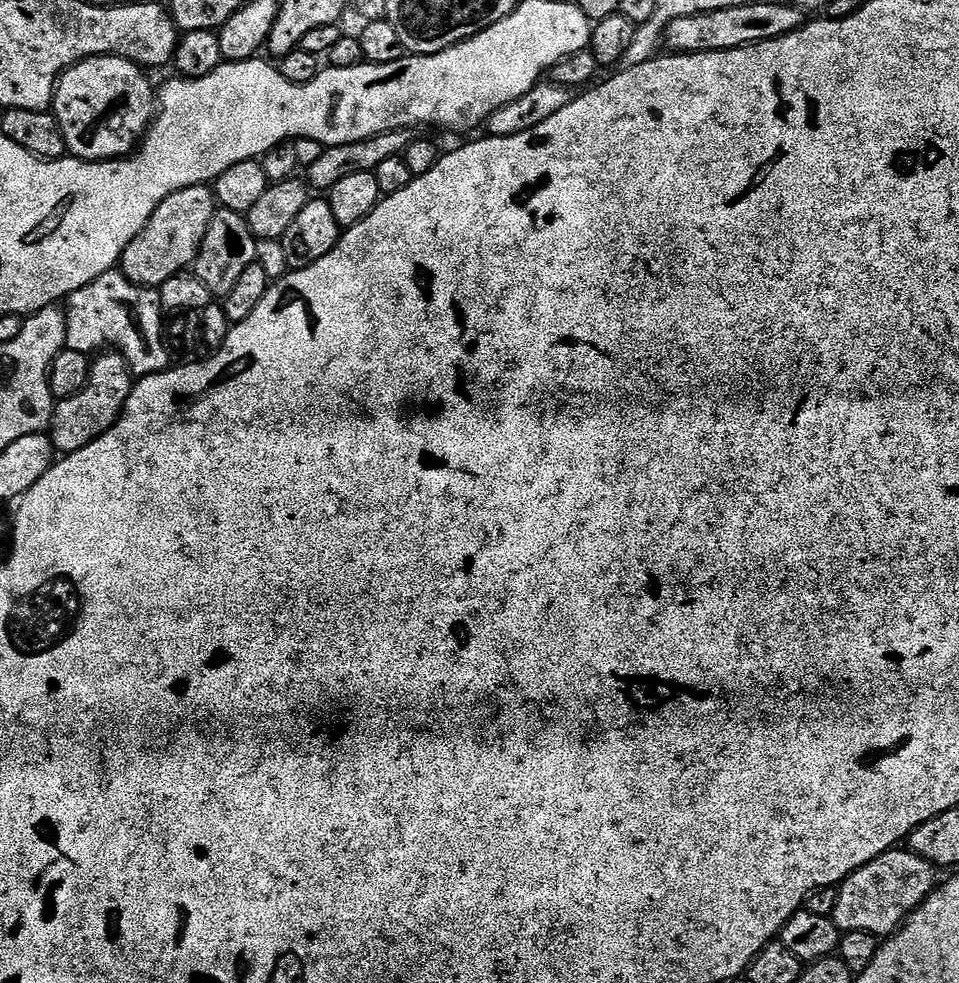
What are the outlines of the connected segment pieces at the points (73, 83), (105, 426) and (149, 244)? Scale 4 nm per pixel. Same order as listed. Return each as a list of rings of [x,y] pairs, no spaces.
[[[92,56],[89,60],[78,62],[73,68],[67,68],[60,80],[56,83],[56,97],[52,100],[51,111],[54,113],[56,121],[60,123],[60,129],[64,135],[64,141],[68,147],[68,152],[77,160],[91,160],[93,162],[98,160],[119,160],[131,153],[133,149],[139,145],[142,137],[147,133],[157,111],[158,111],[158,92],[152,84],[148,81],[149,73],[140,65],[130,62],[121,56]]]
[[[104,350],[92,360],[92,369],[86,378],[86,386],[78,394],[66,397],[55,405],[50,435],[57,453],[77,452],[94,442],[103,432],[110,430],[122,414],[132,393],[134,375],[122,353]]]
[[[208,184],[186,186],[170,194],[150,214],[150,222],[136,235],[134,242],[126,246],[120,256],[118,268],[126,279],[147,288],[159,289],[174,274],[191,269],[198,258],[202,238],[210,230],[210,222],[218,210],[215,191]]]

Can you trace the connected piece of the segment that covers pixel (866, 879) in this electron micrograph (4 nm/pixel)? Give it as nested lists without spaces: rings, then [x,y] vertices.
[[[911,850],[883,852],[874,862],[862,866],[839,885],[838,902],[831,918],[841,933],[866,930],[870,934],[887,938],[912,915],[914,909],[937,887],[937,869],[926,858]]]

